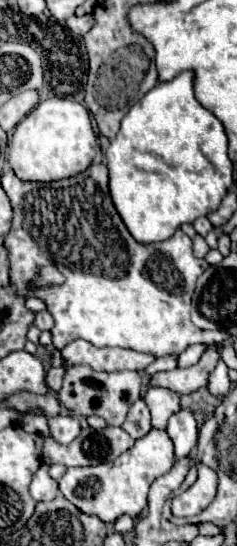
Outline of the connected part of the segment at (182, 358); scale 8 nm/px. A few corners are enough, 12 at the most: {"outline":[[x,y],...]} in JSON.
{"outline":[[190,346],[178,356],[178,366],[194,366],[204,346]]}

